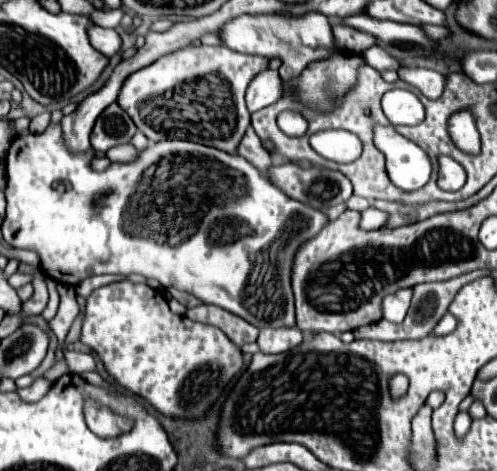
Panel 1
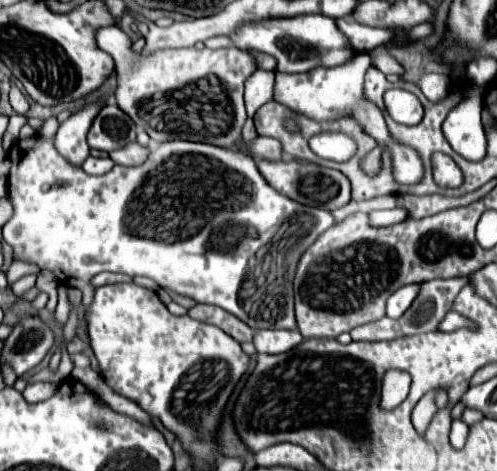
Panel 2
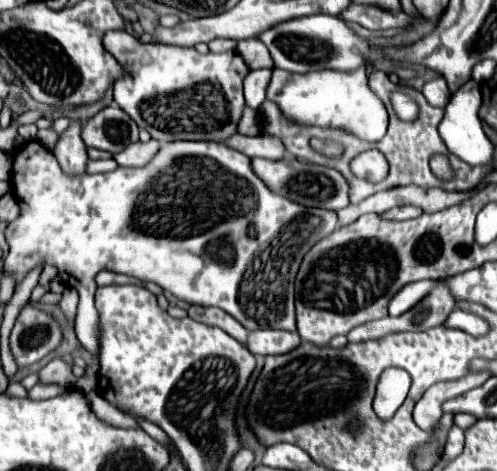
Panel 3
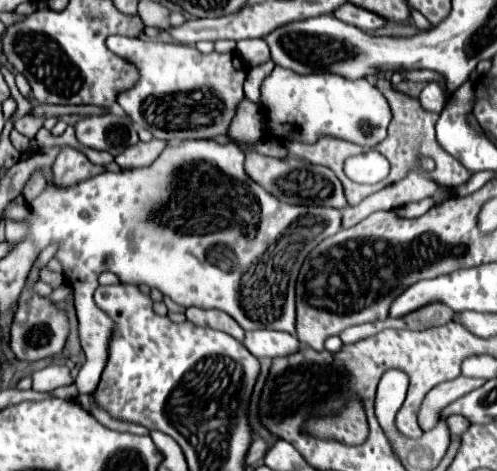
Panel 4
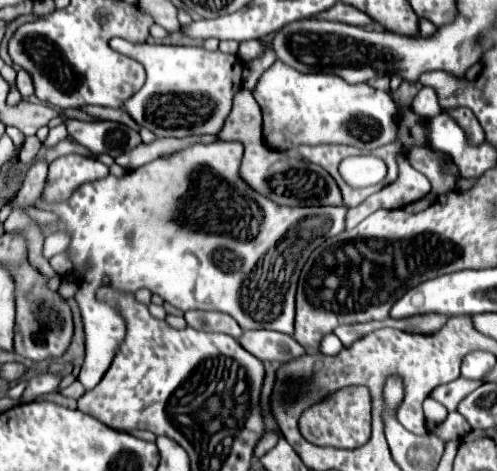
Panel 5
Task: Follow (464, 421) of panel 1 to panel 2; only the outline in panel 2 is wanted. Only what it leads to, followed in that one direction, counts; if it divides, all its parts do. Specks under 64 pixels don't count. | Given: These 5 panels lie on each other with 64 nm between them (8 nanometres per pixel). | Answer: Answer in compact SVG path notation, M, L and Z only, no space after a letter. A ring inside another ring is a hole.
M456 418L452 422L452 432L450 432L450 444L454 448L462 448L464 442L466 442L466 436L468 436L468 424L460 418Z

